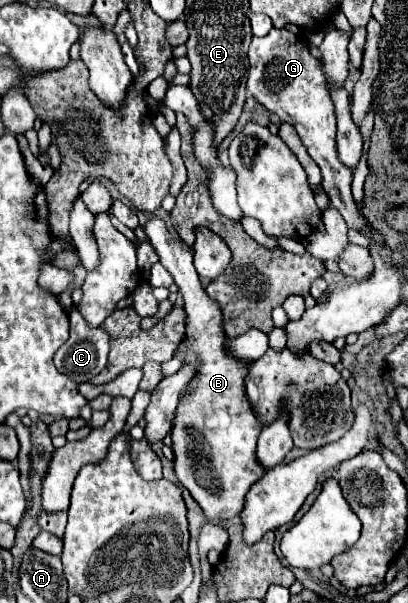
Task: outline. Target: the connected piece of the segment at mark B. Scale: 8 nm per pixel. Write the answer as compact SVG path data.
M151 218L145 224L145 234L155 248L159 262L169 270L185 300L187 332L175 354L183 358L183 364L199 362L197 376L187 386L189 396L181 396L173 420L171 436L175 450L175 474L209 520L229 520L243 510L245 494L253 482L263 476L261 466L255 462L261 424L257 424L243 388L249 364L233 360L225 352L221 308L217 302L209 300L201 286L193 266L193 250L183 244L183 240L171 232L161 218Z

